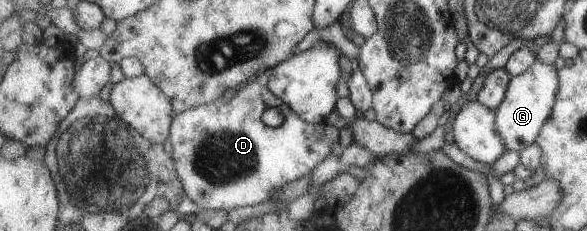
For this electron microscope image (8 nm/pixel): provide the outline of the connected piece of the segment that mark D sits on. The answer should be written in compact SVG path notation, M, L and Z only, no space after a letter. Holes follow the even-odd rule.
M256 79L241 87L228 103L224 99L218 99L208 105L190 107L178 115L174 113L173 117L169 139L171 155L178 175L183 180L187 196L202 209L230 211L235 207L255 206L267 202L272 197L272 191L278 191L284 185L312 173L316 166L331 155L332 143L340 141L342 136L342 129L329 126L325 121L304 121L276 97L268 85L259 85ZM270 109L276 109L283 116L283 122L278 127L269 127L262 121L263 113Z

